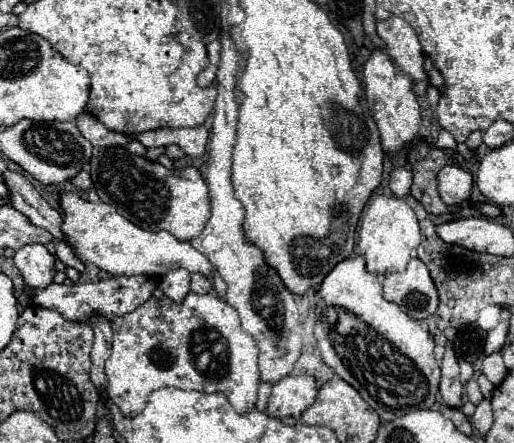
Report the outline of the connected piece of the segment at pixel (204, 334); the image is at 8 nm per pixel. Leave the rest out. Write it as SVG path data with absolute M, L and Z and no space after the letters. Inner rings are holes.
M193 291L185 297L183 303L173 303L169 297L151 297L135 311L113 319L113 347L111 357L105 361L107 395L123 411L125 417L139 415L145 409L149 393L163 387L223 393L237 413L249 413L257 403L257 387L261 381L257 357L259 349L255 339L241 329L237 311L225 299L211 293L197 295Z

